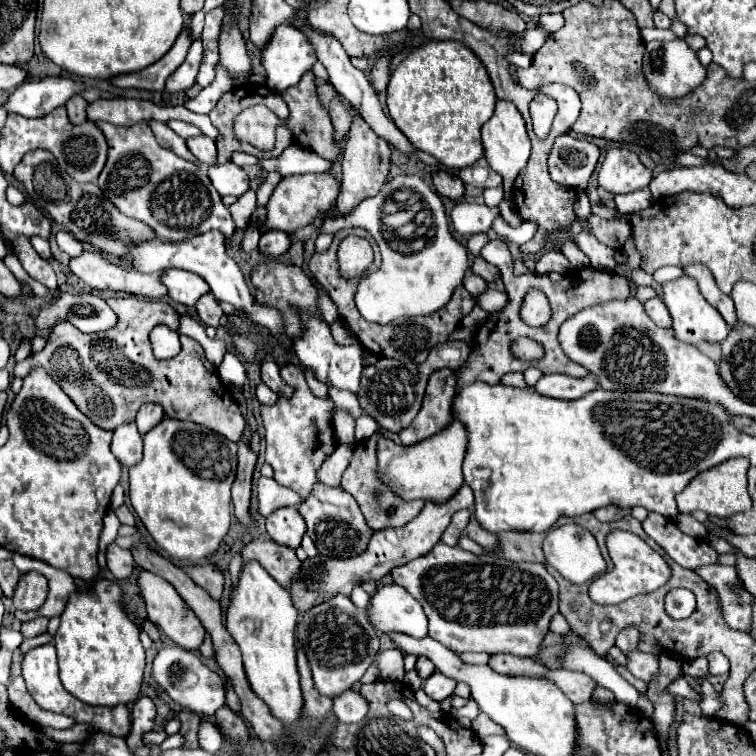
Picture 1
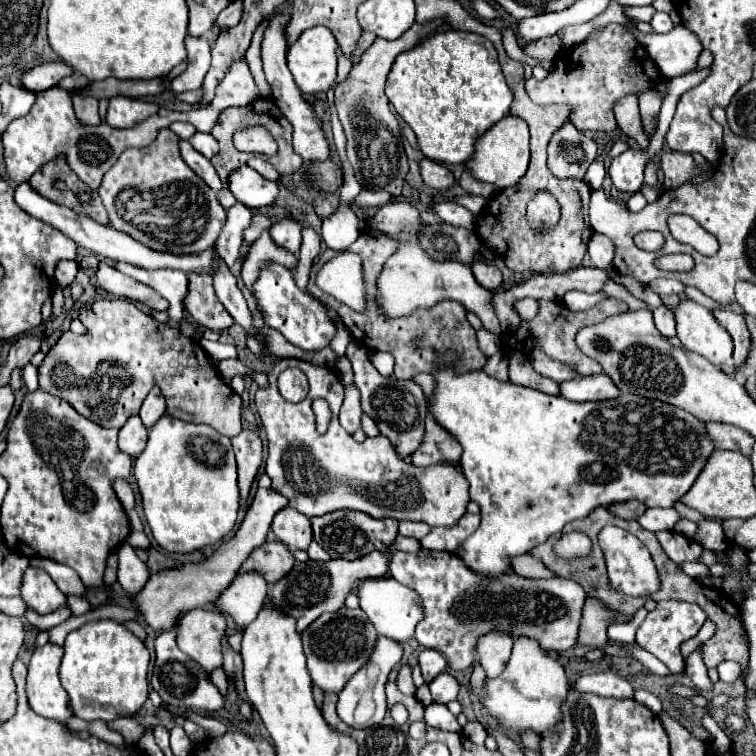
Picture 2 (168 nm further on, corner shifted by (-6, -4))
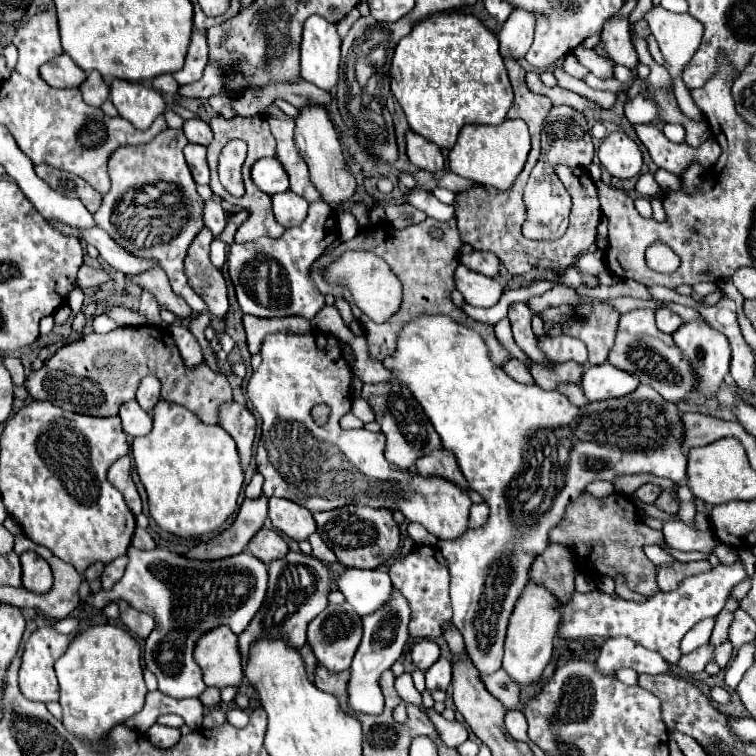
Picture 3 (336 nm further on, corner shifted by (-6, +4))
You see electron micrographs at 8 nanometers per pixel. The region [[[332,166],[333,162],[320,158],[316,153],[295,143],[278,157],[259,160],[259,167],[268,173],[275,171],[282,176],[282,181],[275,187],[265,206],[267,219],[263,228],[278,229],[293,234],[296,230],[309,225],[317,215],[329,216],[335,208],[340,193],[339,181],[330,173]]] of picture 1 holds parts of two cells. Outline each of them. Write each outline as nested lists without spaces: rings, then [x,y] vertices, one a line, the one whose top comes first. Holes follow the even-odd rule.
[[[295,143],[278,157],[259,160],[259,167],[268,173],[270,171],[279,173],[282,179],[297,174],[330,172],[332,166],[333,162],[320,158],[316,153]]]
[[[330,172],[297,174],[281,180],[265,206],[267,210],[267,219],[263,226],[265,230],[278,229],[293,234],[296,230],[309,225],[317,215],[329,216],[334,210],[340,185]]]

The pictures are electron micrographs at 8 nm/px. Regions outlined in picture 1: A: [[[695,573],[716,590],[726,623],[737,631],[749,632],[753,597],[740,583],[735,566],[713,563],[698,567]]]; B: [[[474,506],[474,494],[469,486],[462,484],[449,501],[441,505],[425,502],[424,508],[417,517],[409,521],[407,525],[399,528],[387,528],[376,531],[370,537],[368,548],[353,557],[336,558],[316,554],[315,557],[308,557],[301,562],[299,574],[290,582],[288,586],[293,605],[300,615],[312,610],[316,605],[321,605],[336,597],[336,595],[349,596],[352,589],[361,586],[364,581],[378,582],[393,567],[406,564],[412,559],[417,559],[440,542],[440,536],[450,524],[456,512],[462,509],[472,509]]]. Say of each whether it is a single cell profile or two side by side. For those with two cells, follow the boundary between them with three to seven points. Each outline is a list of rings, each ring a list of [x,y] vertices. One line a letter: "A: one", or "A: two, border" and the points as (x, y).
A: one
B: one

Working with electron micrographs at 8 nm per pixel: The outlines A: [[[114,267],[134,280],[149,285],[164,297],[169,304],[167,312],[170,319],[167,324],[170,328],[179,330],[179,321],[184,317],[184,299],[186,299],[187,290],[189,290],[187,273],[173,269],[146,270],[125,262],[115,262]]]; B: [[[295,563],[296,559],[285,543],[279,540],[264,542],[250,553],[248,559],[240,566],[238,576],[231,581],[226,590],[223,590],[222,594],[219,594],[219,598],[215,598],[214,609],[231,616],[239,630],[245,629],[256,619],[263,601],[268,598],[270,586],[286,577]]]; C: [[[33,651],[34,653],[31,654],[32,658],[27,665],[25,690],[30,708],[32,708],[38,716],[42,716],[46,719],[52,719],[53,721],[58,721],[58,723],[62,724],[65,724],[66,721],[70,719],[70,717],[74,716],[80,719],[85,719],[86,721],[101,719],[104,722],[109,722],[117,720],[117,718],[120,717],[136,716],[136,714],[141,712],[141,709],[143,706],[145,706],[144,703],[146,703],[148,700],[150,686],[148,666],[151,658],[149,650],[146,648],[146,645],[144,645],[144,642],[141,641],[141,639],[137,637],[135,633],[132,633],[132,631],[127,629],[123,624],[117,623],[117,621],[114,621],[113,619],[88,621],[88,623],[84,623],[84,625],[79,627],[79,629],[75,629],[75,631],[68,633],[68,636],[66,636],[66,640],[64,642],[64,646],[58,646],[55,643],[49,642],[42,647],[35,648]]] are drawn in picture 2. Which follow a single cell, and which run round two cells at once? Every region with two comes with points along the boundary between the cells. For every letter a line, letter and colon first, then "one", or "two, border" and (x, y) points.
A: one
B: two, border (238, 575), (245, 572), (256, 572), (269, 586)
C: two, border (63, 646), (58, 676), (62, 687), (69, 697), (70, 709), (75, 715)

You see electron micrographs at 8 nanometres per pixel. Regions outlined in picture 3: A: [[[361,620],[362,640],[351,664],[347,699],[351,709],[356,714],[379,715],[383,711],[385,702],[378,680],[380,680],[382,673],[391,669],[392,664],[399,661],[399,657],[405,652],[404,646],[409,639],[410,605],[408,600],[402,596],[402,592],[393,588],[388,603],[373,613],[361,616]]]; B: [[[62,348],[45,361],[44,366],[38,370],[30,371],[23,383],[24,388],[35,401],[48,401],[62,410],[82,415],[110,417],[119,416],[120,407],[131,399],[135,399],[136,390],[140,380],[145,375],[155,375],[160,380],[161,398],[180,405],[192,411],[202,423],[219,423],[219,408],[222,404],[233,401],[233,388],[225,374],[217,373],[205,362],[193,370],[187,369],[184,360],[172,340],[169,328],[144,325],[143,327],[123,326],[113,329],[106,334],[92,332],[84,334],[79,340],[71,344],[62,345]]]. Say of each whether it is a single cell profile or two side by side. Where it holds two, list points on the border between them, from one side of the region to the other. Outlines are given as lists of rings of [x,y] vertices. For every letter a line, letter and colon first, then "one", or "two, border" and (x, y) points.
A: one
B: one

